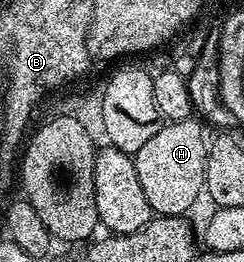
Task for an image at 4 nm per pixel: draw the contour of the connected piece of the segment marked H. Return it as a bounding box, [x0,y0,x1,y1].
[133,119,208,217]

